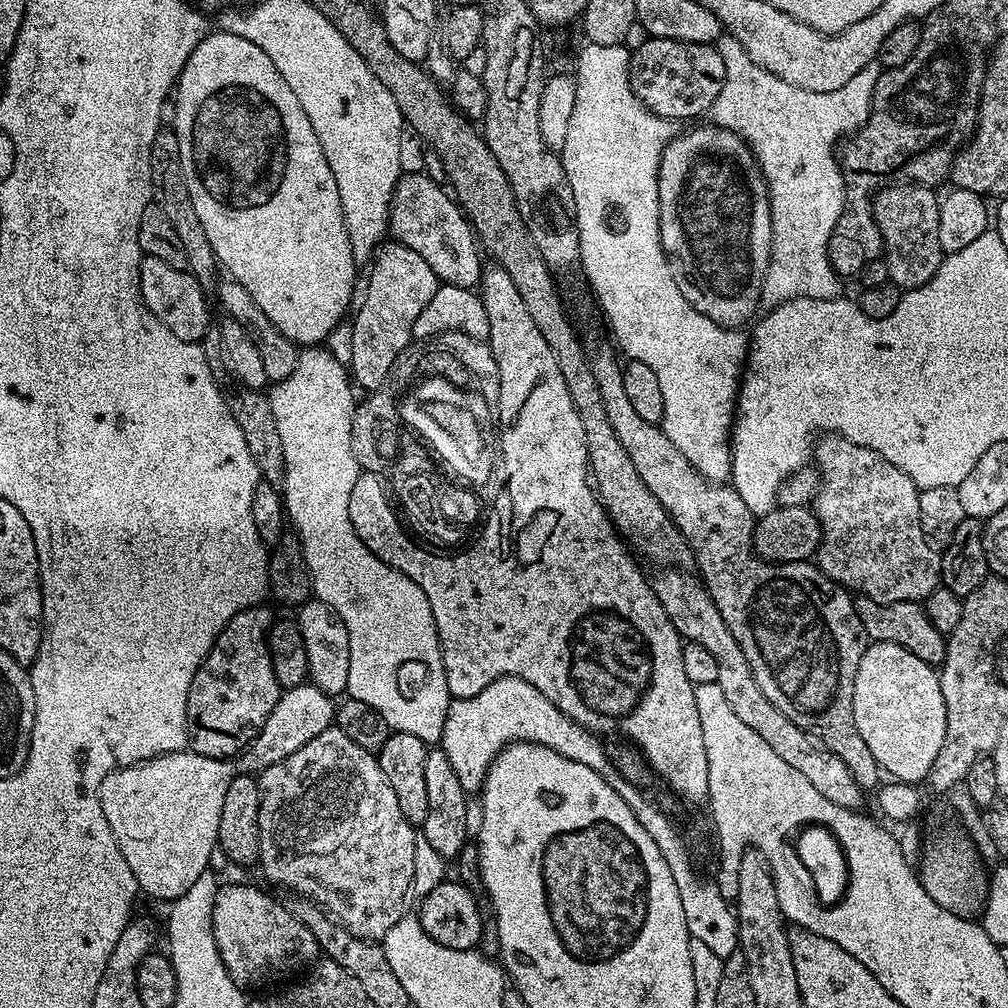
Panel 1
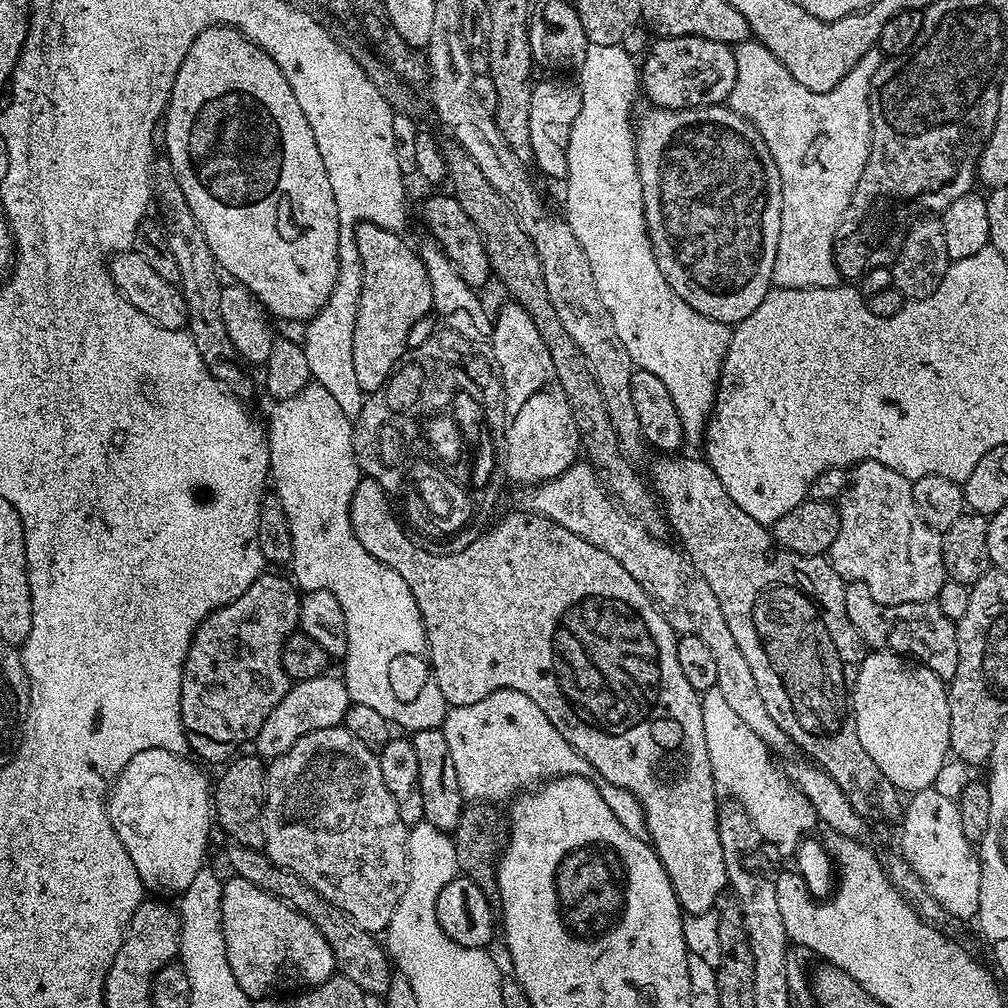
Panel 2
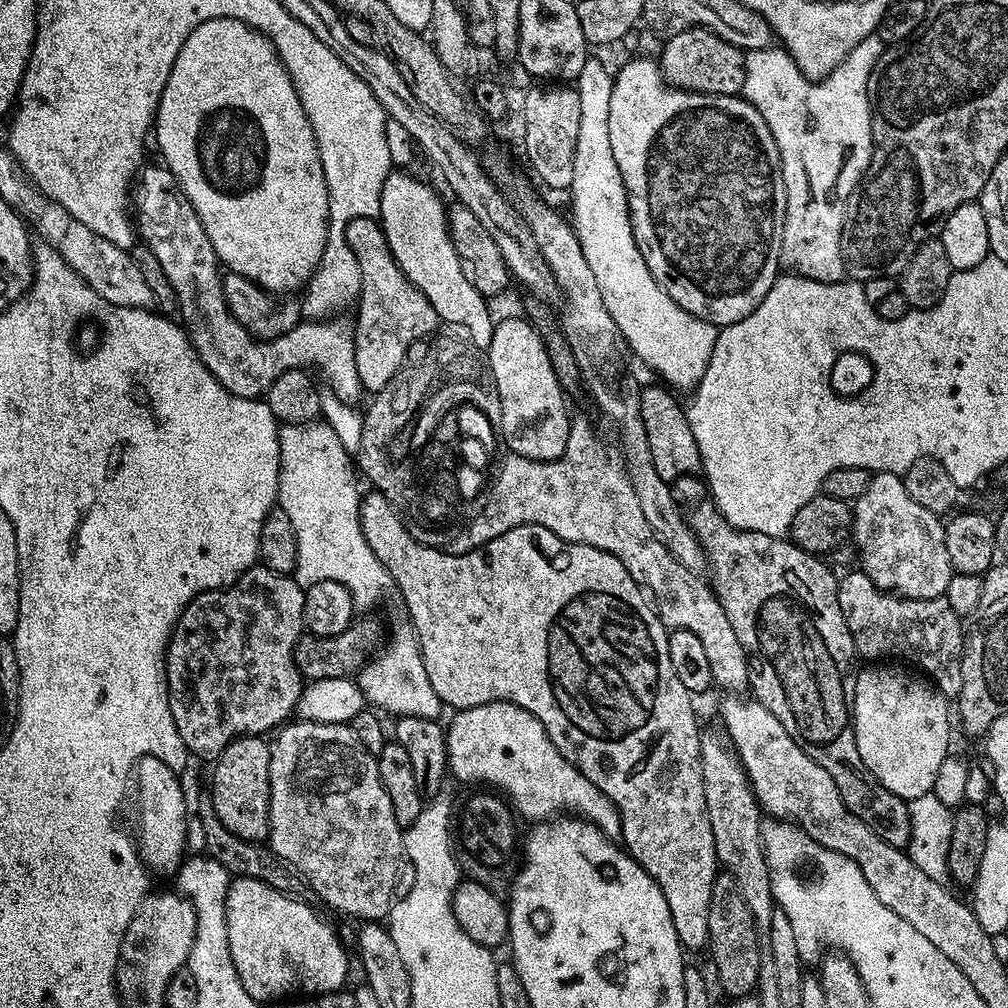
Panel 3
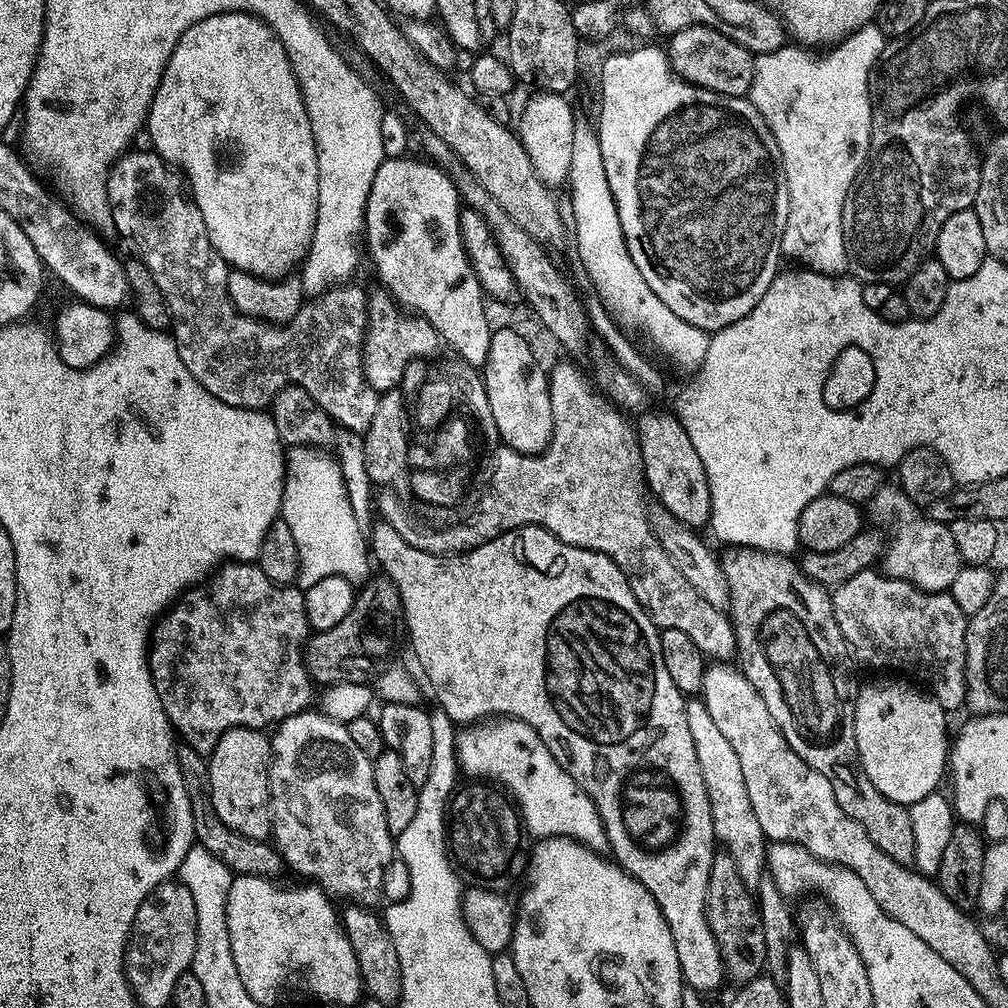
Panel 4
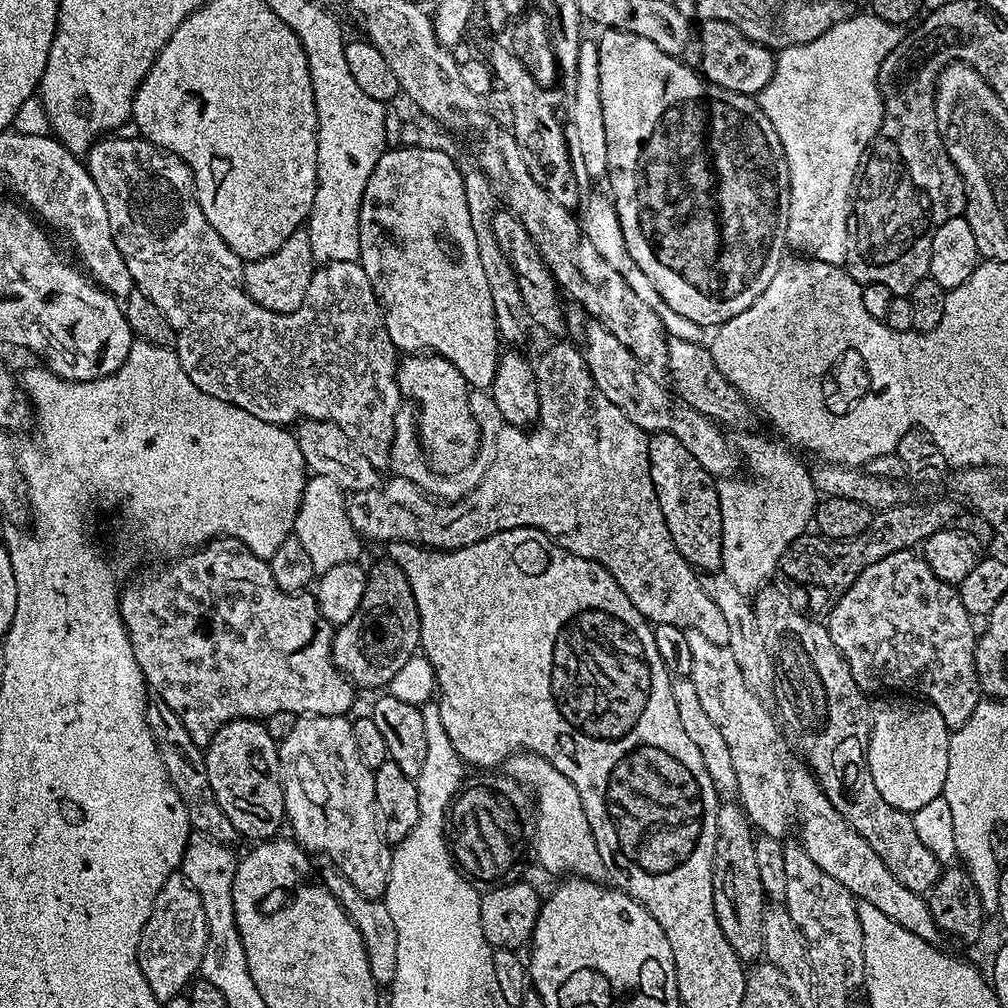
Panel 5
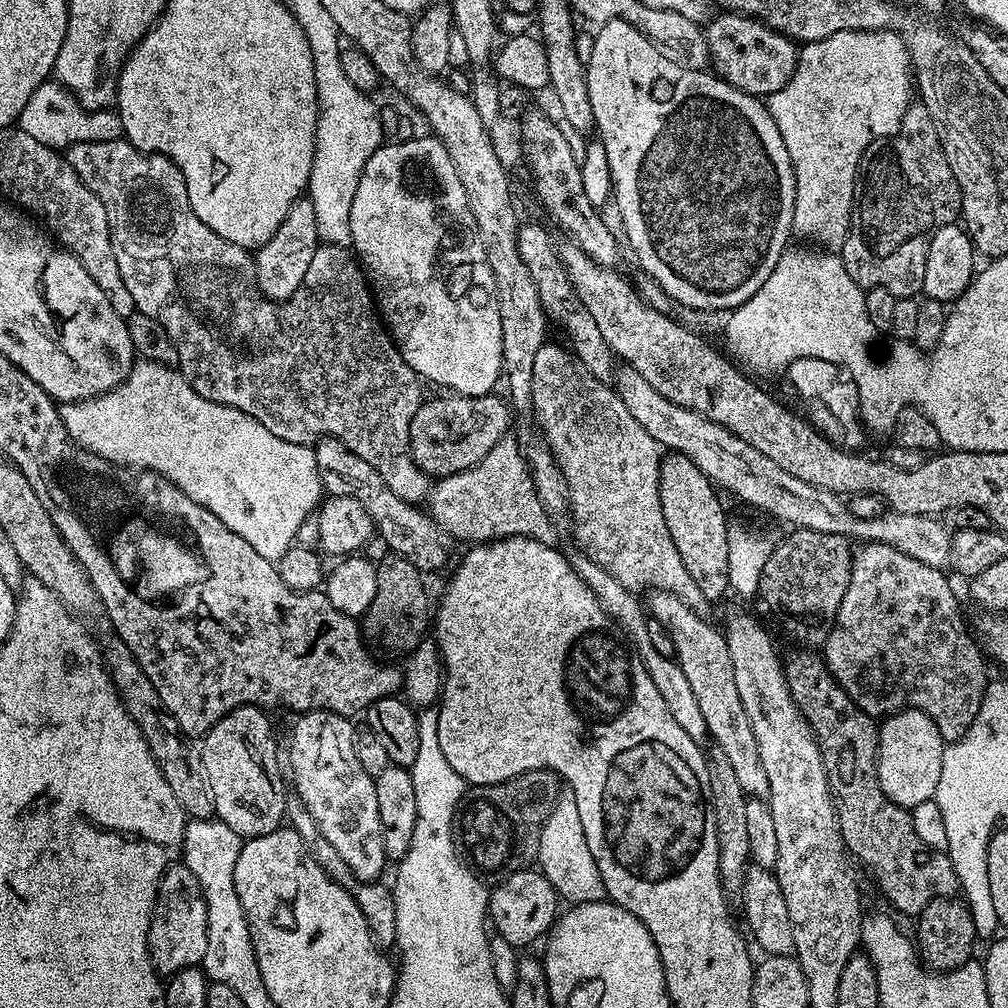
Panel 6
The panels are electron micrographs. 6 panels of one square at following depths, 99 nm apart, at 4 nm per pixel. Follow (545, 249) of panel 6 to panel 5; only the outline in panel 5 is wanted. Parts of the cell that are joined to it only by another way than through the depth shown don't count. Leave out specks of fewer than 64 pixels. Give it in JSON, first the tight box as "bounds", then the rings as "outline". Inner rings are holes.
{"bounds":[492,210,566,338],"outline":[[[506,210],[496,212],[492,229],[494,236],[503,240],[505,251],[508,252],[509,259],[512,261],[512,268],[516,273],[519,290],[522,292],[523,304],[527,306],[529,319],[535,325],[537,323],[540,327],[545,328],[552,338],[563,337],[566,332],[566,312],[558,298],[560,288],[553,278],[552,272],[546,266],[537,244],[530,238],[530,234],[527,234],[526,228]]]}

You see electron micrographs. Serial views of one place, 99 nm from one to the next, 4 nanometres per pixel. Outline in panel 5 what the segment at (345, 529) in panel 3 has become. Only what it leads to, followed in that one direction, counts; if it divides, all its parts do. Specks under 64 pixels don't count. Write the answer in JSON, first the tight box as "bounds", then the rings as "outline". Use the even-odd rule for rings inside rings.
{"bounds":[294,474,361,574],"outline":[[[312,474],[307,477],[300,509],[296,515],[294,535],[310,554],[317,574],[330,570],[330,566],[347,564],[357,559],[361,537],[348,517],[346,493],[334,478]]]}

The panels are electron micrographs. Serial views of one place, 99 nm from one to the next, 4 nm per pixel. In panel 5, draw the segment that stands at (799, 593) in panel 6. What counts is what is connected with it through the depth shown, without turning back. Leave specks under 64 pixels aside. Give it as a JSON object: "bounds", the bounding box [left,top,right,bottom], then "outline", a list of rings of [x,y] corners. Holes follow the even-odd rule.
{"bounds":[779,500,962,598],"outline":[[[924,500],[921,504],[901,502],[892,508],[881,508],[873,515],[870,526],[849,540],[827,540],[819,534],[800,536],[785,547],[779,571],[784,571],[796,584],[809,584],[812,588],[833,592],[833,597],[839,598],[854,586],[862,570],[874,566],[874,562],[882,562],[882,558],[890,558],[890,554],[915,549],[943,528],[953,527],[962,512],[961,501],[956,500]]]}

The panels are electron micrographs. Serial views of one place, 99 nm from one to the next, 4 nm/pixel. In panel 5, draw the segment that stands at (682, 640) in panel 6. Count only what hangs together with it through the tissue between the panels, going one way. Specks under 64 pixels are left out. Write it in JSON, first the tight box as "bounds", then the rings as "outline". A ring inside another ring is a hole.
{"bounds":[687,628,942,946],"outline":[[[690,628],[687,633],[693,658],[690,678],[710,722],[718,726],[726,746],[730,746],[734,772],[738,774],[735,795],[748,819],[763,835],[777,838],[784,838],[787,832],[800,827],[800,847],[818,862],[822,870],[826,870],[826,874],[830,874],[830,878],[842,882],[842,886],[863,903],[878,906],[886,918],[898,922],[898,926],[906,926],[910,934],[918,934],[918,938],[933,946],[939,945],[942,929],[932,917],[927,899],[902,886],[902,882],[890,874],[882,858],[874,854],[870,842],[866,842],[866,838],[862,838],[862,834],[853,830],[842,814],[834,810],[815,775],[799,759],[796,761],[792,757],[777,717],[770,708],[768,713],[767,706],[756,697],[755,690],[748,685],[751,684],[749,677],[745,676],[738,662],[734,662],[734,654],[725,645],[710,642],[710,638],[698,634],[698,630]]]}

